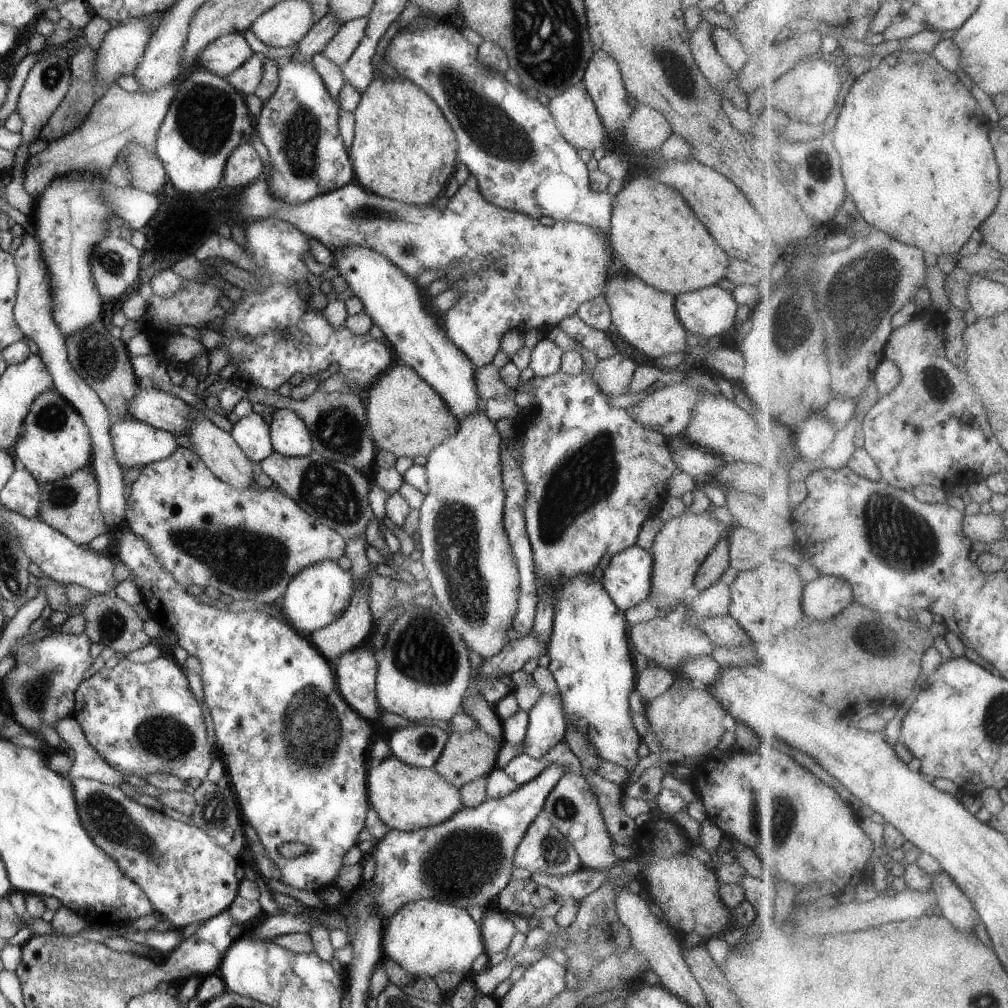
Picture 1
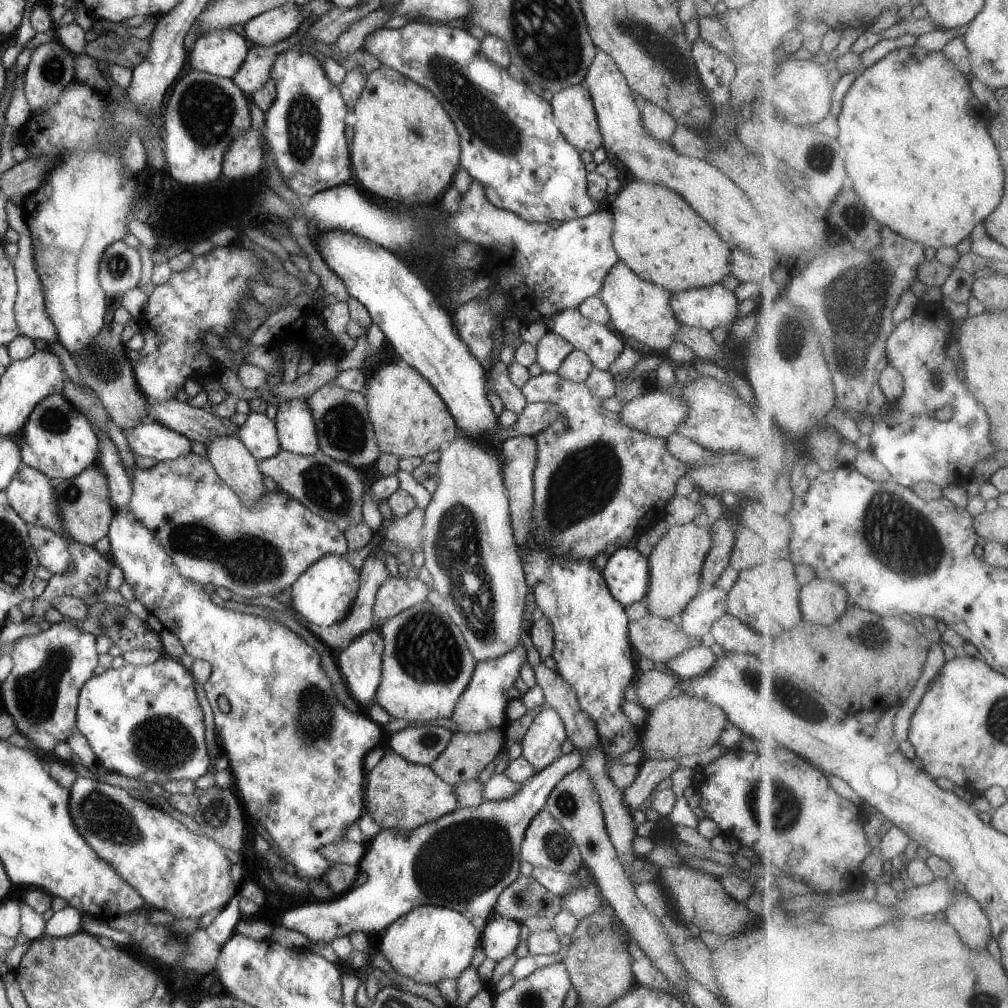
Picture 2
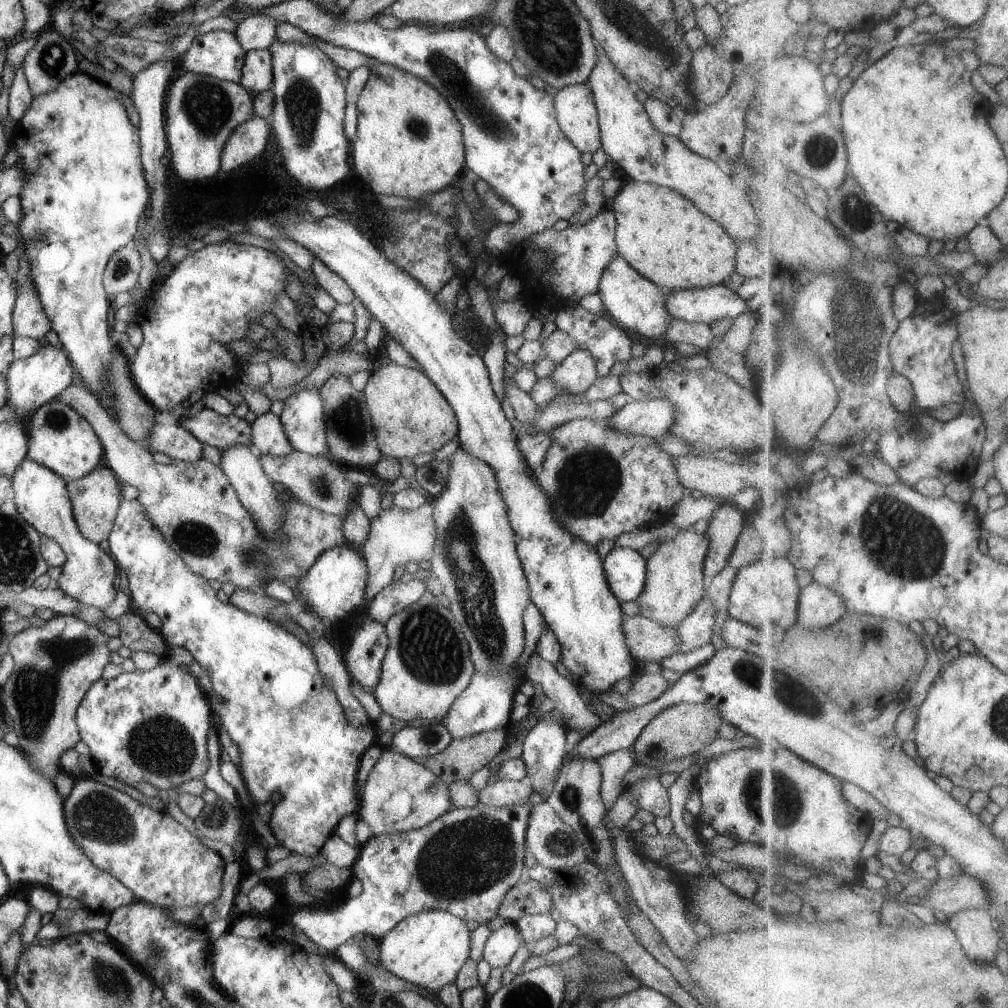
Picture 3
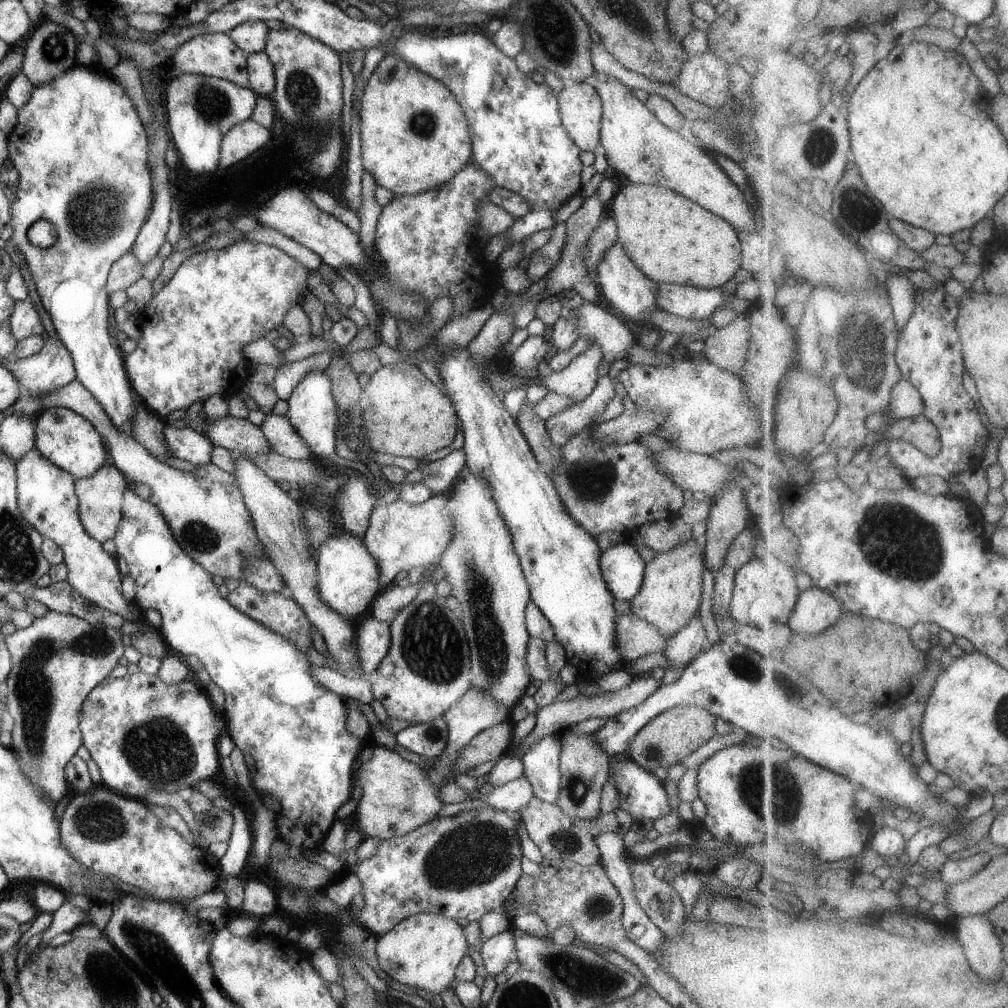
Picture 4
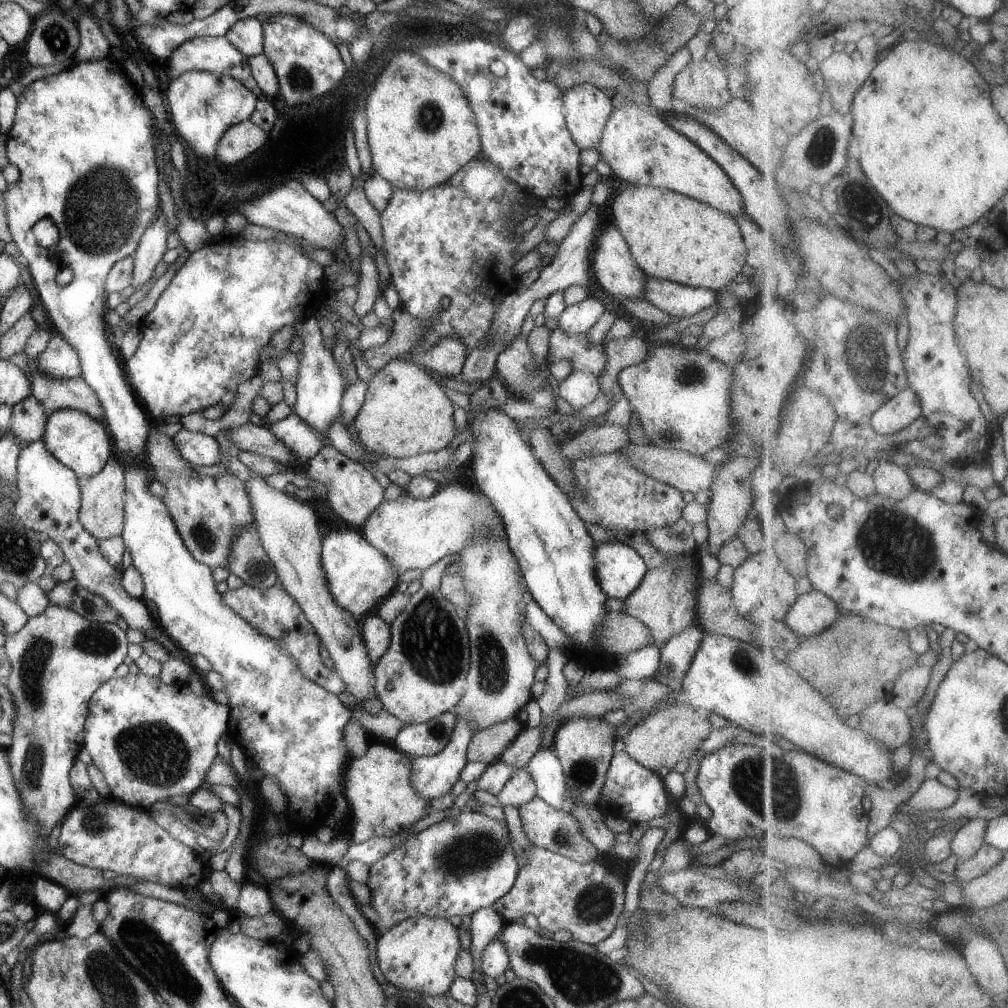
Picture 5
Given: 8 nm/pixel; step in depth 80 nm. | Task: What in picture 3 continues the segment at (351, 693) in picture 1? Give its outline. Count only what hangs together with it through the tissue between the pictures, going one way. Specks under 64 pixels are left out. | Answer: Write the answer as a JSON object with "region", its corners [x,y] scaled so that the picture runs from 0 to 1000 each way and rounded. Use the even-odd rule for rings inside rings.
{"region":[[[367,612],[359,615],[340,651],[349,676],[355,676],[365,685],[370,685],[377,673],[379,656],[385,639],[384,623],[380,618]]]}

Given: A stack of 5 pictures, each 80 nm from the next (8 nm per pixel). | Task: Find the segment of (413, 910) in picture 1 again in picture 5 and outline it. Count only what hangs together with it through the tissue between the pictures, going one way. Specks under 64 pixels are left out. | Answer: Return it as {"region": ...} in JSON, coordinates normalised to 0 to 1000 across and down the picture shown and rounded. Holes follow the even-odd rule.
{"region":[[[424,909],[403,912],[383,923],[381,927],[375,926],[369,938],[374,965],[378,972],[391,976],[397,983],[409,982],[419,988],[444,987],[444,981],[453,968],[451,952],[457,941],[454,928],[454,921],[451,921],[442,912],[425,911]]]}

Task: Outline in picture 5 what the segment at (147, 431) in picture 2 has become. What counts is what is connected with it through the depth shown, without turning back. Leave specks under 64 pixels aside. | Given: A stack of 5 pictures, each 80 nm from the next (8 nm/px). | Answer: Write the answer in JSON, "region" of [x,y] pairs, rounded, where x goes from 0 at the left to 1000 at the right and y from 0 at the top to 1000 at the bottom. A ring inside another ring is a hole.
{"region":[[[180,425],[172,437],[180,451],[192,463],[218,459],[220,446],[211,433]]]}

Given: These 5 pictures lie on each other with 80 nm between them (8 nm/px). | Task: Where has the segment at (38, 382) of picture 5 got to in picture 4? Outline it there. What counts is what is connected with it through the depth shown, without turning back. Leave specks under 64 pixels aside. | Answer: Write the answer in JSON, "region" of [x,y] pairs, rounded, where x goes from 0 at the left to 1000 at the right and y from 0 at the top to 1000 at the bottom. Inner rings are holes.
{"region":[[[73,376],[69,381],[54,386],[51,390],[31,391],[20,394],[4,411],[14,408],[15,410],[26,410],[28,413],[36,411],[39,413],[49,405],[62,404],[79,413],[82,413],[87,419],[93,422],[103,438],[105,439],[109,458],[113,459],[115,464],[126,474],[128,480],[133,482],[138,480],[147,481],[151,485],[151,492],[147,494],[153,502],[160,508],[165,515],[167,522],[171,525],[171,530],[175,534],[176,539],[183,545],[183,548],[195,558],[203,566],[210,571],[216,569],[222,575],[231,573],[241,577],[241,565],[246,552],[263,552],[260,539],[253,531],[251,516],[246,504],[241,498],[241,490],[237,480],[233,476],[233,472],[229,469],[221,467],[210,459],[206,461],[198,461],[196,466],[191,468],[174,465],[161,457],[158,457],[151,449],[148,449],[133,434],[119,429],[113,425],[111,418],[107,415],[105,409],[99,400],[93,395],[93,392],[77,377]]]}

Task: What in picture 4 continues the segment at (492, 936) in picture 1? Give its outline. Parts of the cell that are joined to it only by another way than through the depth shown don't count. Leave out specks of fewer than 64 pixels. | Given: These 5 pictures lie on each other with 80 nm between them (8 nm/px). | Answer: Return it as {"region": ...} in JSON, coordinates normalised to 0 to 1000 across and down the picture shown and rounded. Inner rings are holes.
{"region":[[[507,922],[485,931],[474,941],[482,962],[489,969],[500,964],[504,956],[511,952],[512,941]]]}

